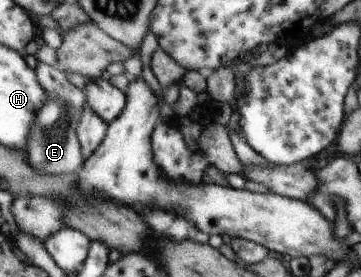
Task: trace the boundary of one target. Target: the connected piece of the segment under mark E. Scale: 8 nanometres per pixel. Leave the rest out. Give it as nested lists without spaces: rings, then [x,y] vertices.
[[[37,63],[35,74],[43,90],[47,90],[48,99],[44,106],[36,112],[32,131],[26,134],[26,152],[28,161],[38,172],[45,174],[69,174],[77,171],[82,165],[83,158],[76,137],[76,126],[82,109],[86,106],[84,92],[77,88],[71,79],[58,67],[45,63]]]

